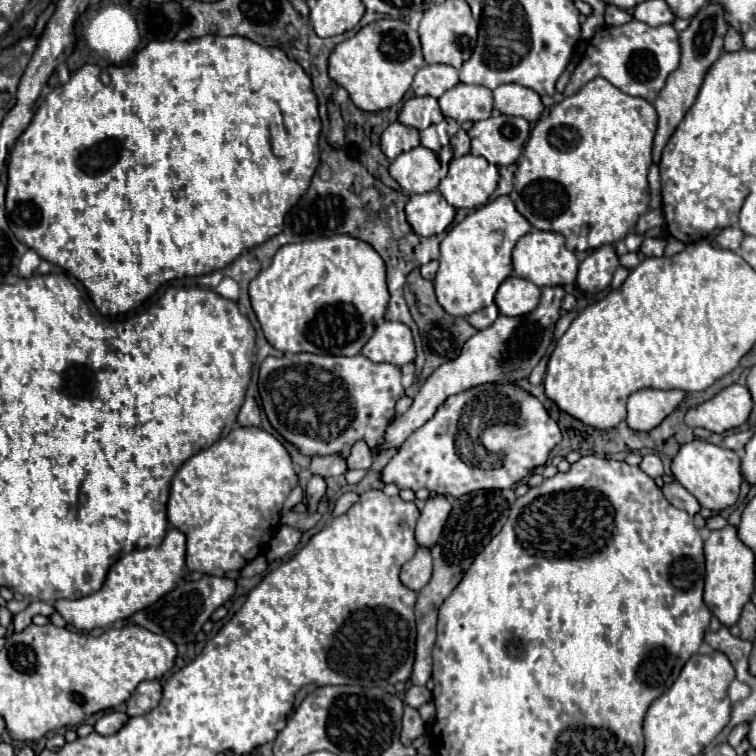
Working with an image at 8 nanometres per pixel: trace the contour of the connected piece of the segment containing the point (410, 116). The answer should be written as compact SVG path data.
M411 97L405 101L401 113L399 113L399 121L403 125L415 127L419 131L427 129L429 125L441 123L443 121L443 113L439 109L439 103L435 97Z

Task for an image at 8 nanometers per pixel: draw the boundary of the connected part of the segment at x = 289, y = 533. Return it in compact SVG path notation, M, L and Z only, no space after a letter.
M285 525L279 527L277 533L275 533L273 539L271 539L271 547L269 547L267 559L269 559L269 561L275 561L277 557L279 557L279 559L285 557L287 553L291 553L291 551L297 547L299 539L301 539L301 533L299 533L299 531L291 529L291 527L285 527Z

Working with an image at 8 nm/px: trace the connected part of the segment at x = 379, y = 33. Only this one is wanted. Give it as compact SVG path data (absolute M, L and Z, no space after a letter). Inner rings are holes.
M379 19L335 47L329 57L329 77L345 87L353 103L363 111L381 111L401 101L415 73L425 65L417 31L401 19Z

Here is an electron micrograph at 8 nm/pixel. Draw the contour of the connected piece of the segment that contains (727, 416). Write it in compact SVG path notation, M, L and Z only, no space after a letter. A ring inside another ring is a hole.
M737 383L725 387L709 401L691 407L685 413L685 423L695 429L703 427L711 433L725 433L733 427L739 427L747 421L753 407L751 393L747 387L741 387Z

